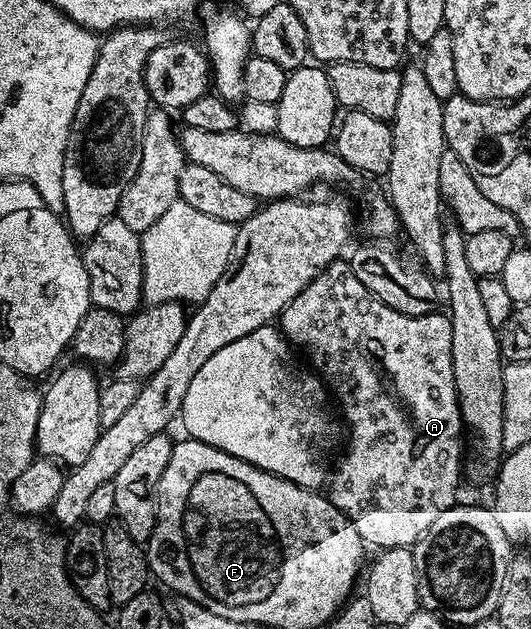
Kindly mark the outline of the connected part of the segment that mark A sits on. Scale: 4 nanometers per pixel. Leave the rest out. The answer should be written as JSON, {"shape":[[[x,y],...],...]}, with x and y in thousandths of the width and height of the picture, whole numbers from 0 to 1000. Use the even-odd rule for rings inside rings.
{"shape":[[[638,413],[625,418],[623,423],[614,424],[606,434],[597,436],[597,439],[593,439],[565,464],[565,471],[552,474],[552,477],[531,491],[527,501],[527,523],[531,533],[537,534],[548,552],[561,553],[561,550],[569,550],[571,560],[584,568],[586,579],[582,577],[582,580],[603,596],[608,609],[618,615],[620,625],[627,628],[627,631],[629,626],[637,631],[637,639],[644,644],[646,660],[642,658],[642,663],[648,666],[650,682],[652,677],[659,682],[659,698],[652,703],[652,717],[646,719],[644,730],[637,734],[637,742],[633,742],[631,747],[625,747],[625,752],[618,760],[618,774],[621,773],[621,779],[618,777],[618,790],[621,800],[650,817],[653,827],[657,827],[657,830],[670,839],[670,846],[680,852],[684,863],[687,863],[691,870],[712,868],[710,873],[714,876],[736,874],[748,868],[776,871],[800,852],[806,846],[806,839],[814,839],[814,833],[821,833],[821,827],[829,822],[829,814],[836,814],[846,804],[857,803],[861,792],[855,790],[863,785],[863,758],[870,754],[870,690],[874,696],[874,679],[870,674],[870,650],[863,647],[863,625],[859,623],[859,610],[855,609],[855,587],[851,585],[851,515],[847,514],[846,504],[842,504],[838,498],[831,499],[831,496],[800,499],[798,502],[768,502],[761,496],[746,496],[746,490],[731,490],[731,483],[718,480],[699,461],[685,458],[685,452],[678,452],[678,445],[670,445],[667,436],[661,436],[657,415]]]}

